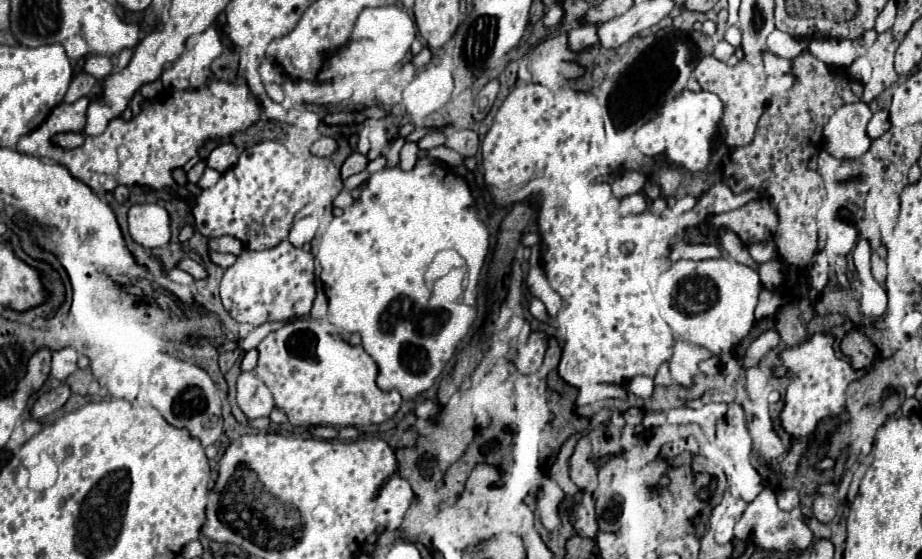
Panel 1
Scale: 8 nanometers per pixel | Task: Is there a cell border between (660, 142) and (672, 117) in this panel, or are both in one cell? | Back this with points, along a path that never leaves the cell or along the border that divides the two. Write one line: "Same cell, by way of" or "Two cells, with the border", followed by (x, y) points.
Same cell, by way of (663, 128)

